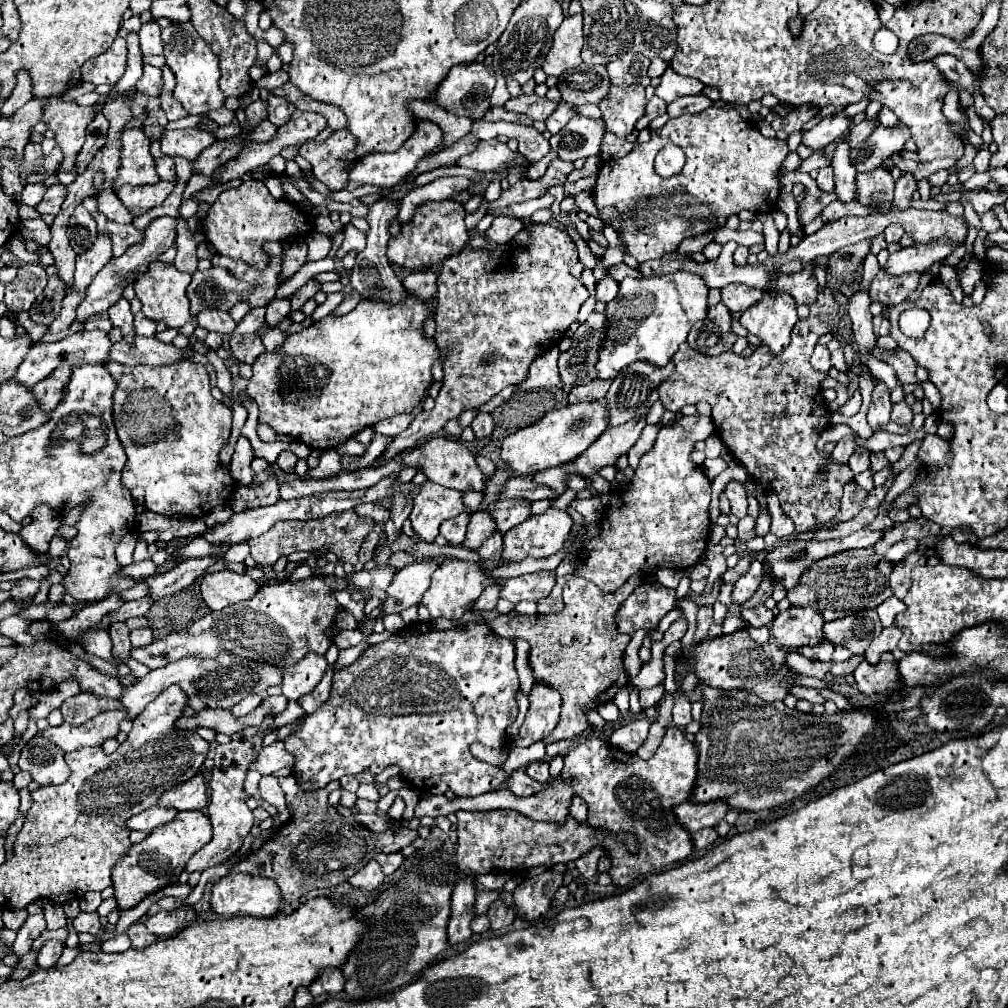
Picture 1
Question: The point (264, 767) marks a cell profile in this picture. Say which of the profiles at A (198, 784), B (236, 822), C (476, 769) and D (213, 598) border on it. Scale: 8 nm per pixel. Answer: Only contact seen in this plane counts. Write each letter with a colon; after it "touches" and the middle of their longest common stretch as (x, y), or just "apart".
A: apart
B: touches (255, 758)
C: touches (289, 753)
D: apart

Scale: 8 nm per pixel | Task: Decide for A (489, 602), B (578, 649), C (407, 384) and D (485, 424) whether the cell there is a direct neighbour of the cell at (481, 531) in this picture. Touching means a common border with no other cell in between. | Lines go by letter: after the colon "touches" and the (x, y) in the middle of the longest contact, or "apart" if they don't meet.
A: apart
B: apart
C: apart
D: apart

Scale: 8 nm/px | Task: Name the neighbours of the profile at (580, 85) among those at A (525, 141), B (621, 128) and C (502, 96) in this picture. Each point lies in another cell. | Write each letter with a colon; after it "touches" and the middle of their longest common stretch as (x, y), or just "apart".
A: apart
B: touches (606, 96)
C: apart

